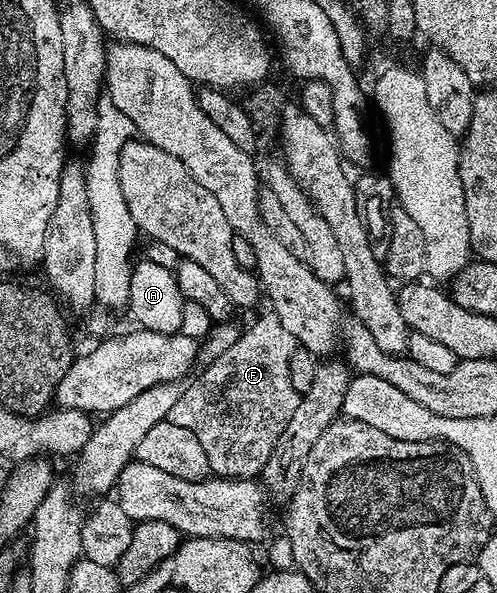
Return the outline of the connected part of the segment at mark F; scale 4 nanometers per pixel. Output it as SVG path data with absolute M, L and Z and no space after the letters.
M271 313L260 315L247 328L241 330L238 341L222 353L213 363L203 368L204 372L189 387L181 390L178 401L174 401L174 409L170 409L167 422L182 425L182 429L190 429L198 441L202 441L202 449L206 449L208 470L213 476L226 479L251 479L259 476L266 465L266 457L274 453L274 445L278 445L278 437L282 437L282 429L286 429L286 421L298 409L300 394L290 385L290 357L296 352L296 339L286 333L282 321Z

